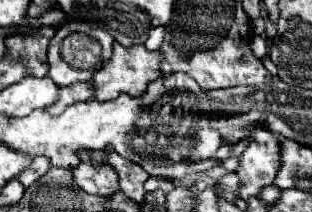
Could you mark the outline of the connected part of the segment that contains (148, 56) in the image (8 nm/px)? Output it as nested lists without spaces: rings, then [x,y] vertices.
[[[115,42],[113,44],[113,56],[111,56],[111,60],[107,64],[103,62],[103,68],[93,76],[93,84],[97,88],[97,98],[99,100],[111,100],[119,92],[127,92],[131,96],[145,94],[147,86],[151,82],[155,82],[157,78],[161,78],[161,70],[159,70],[161,60],[163,60],[161,52],[149,52],[149,50],[145,50],[143,44],[125,48],[119,42]]]

